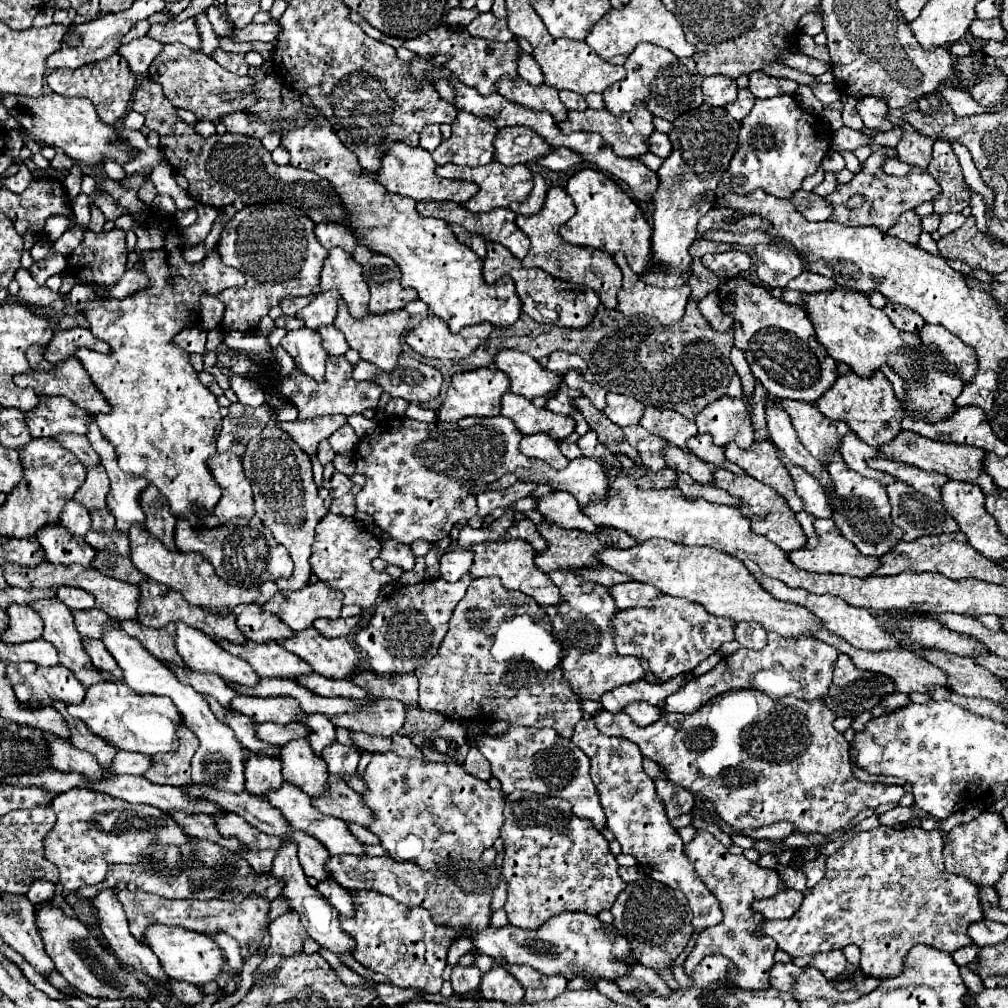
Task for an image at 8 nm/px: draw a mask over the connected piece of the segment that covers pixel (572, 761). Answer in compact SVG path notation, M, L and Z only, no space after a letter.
M524 726L510 728L502 736L484 734L478 738L478 748L488 758L492 774L502 782L504 794L510 794L512 790L530 790L544 796L558 796L572 804L578 818L586 818L596 830L604 830L606 816L604 808L600 808L598 792L590 778L590 760L576 744L558 736L556 730Z

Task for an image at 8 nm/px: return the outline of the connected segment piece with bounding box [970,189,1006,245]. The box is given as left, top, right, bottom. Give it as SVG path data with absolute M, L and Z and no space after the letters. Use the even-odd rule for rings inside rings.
M970 189L970 206L972 208L972 215L976 218L976 225L977 228L984 234L987 235L988 239L991 242L998 242L1001 245L1006 245L999 239L995 238L993 235L991 235L988 231L987 225L986 225L986 213L985 213L985 204L982 200L982 197L975 192L974 190Z

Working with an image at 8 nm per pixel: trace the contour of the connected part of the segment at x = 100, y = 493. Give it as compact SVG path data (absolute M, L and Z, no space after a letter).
M102 466L88 470L86 480L82 484L82 488L76 492L74 500L78 504L84 504L88 508L88 512L100 512L106 508L106 496L110 492L110 480L104 472Z

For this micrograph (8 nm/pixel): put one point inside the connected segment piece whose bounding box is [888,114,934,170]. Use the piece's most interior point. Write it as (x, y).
(914, 148)

